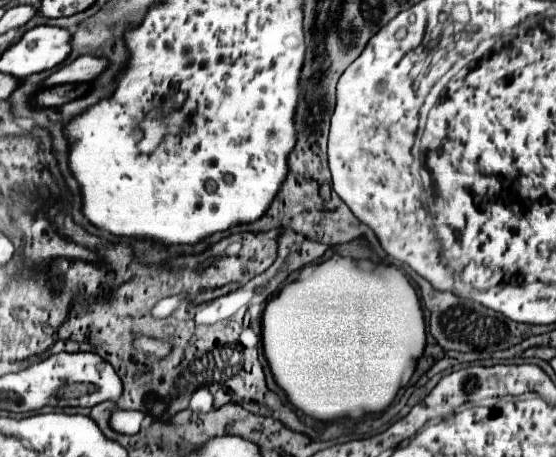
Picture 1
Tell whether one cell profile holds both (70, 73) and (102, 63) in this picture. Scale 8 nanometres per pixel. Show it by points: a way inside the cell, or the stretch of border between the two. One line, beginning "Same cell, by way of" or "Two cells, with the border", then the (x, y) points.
Same cell, by way of (86, 71)

